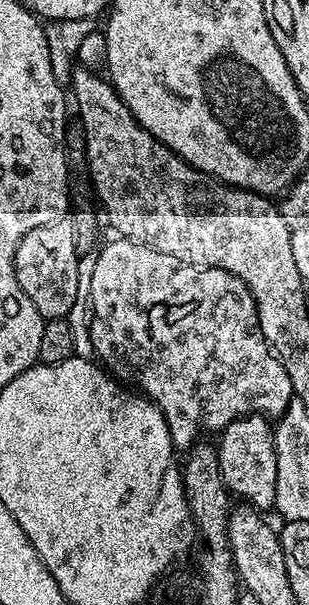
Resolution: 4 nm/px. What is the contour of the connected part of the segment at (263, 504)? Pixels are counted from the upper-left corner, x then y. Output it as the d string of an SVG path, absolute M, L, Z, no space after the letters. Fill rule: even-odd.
M253 414L230 422L219 433L218 451L222 478L229 493L233 497L240 496L236 498L261 510L267 510L268 507L271 509L276 503L275 480L278 478L278 462L275 456L274 428L269 417Z

